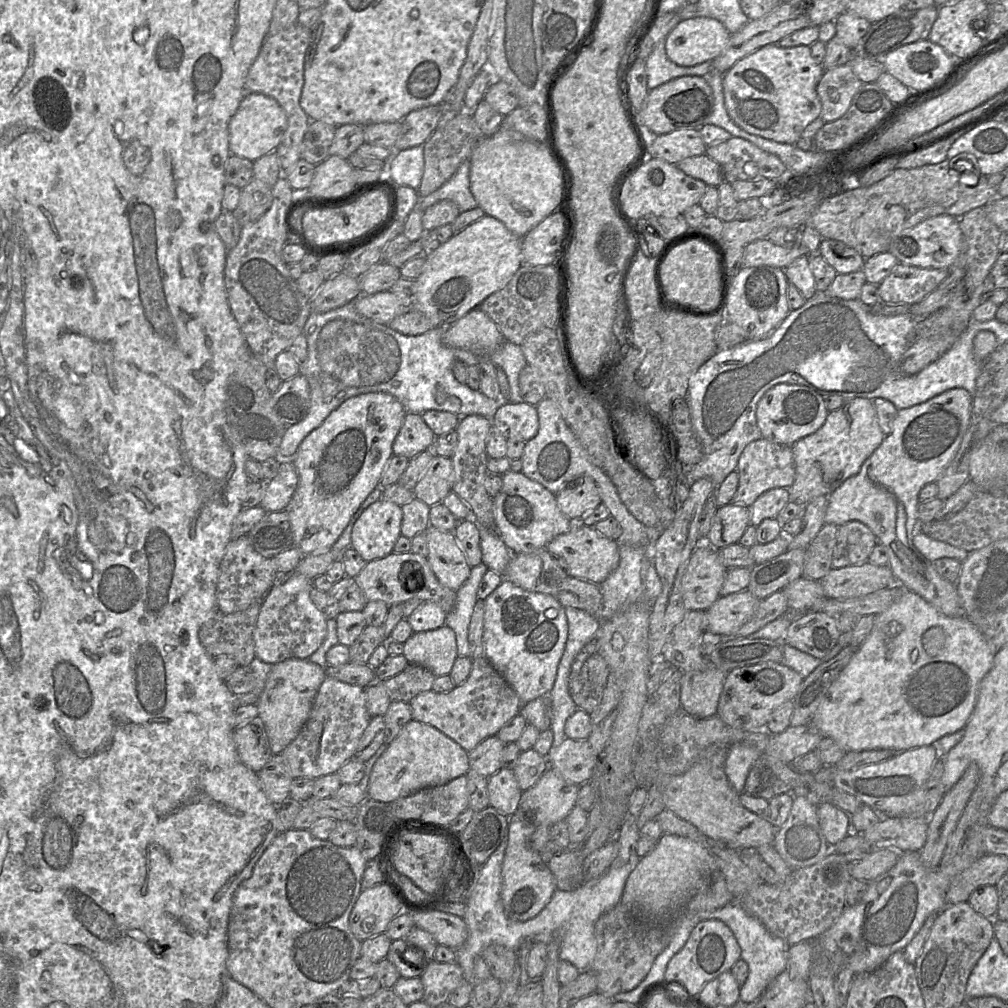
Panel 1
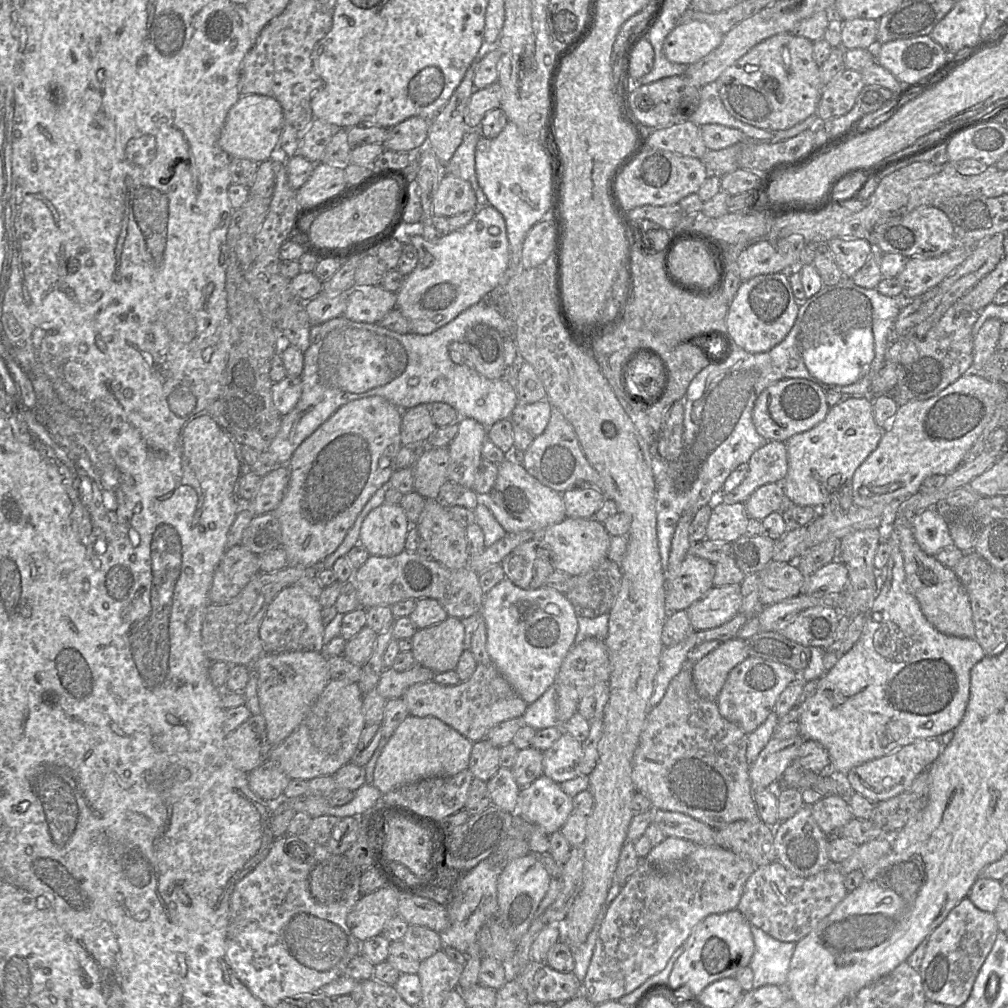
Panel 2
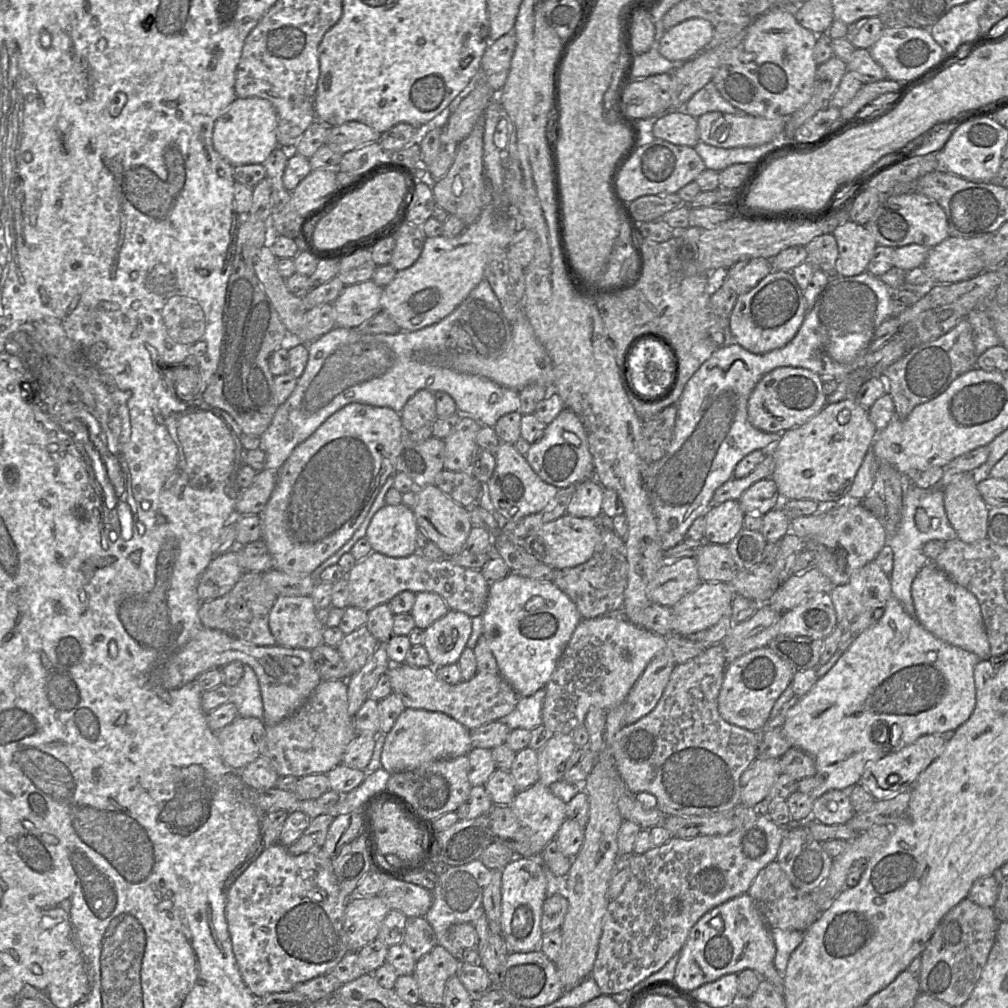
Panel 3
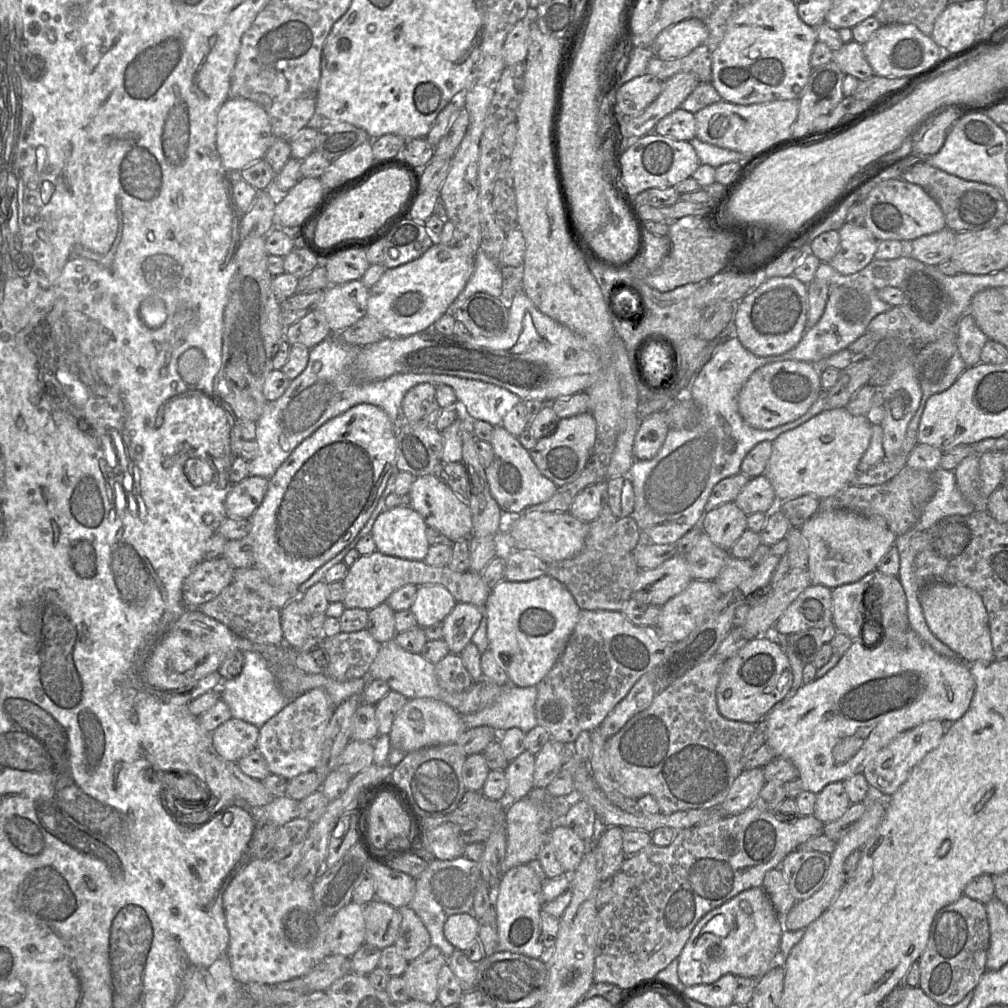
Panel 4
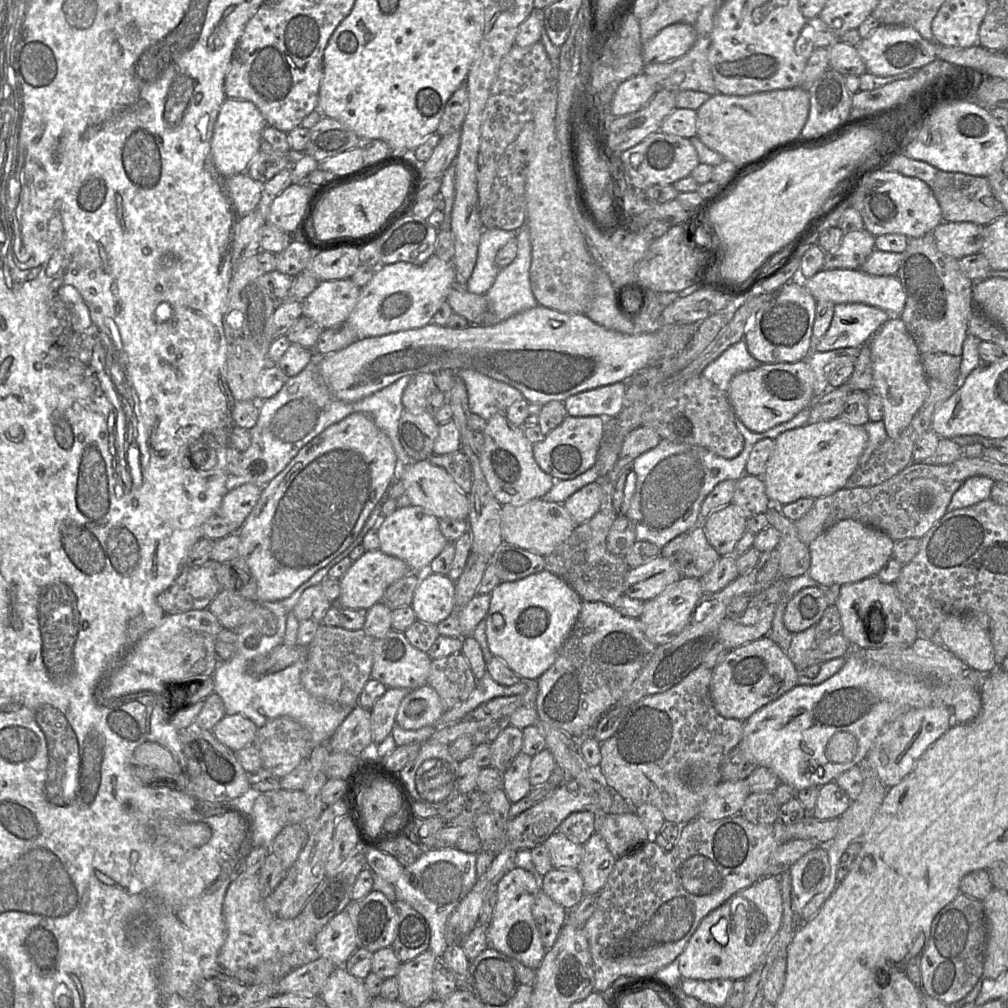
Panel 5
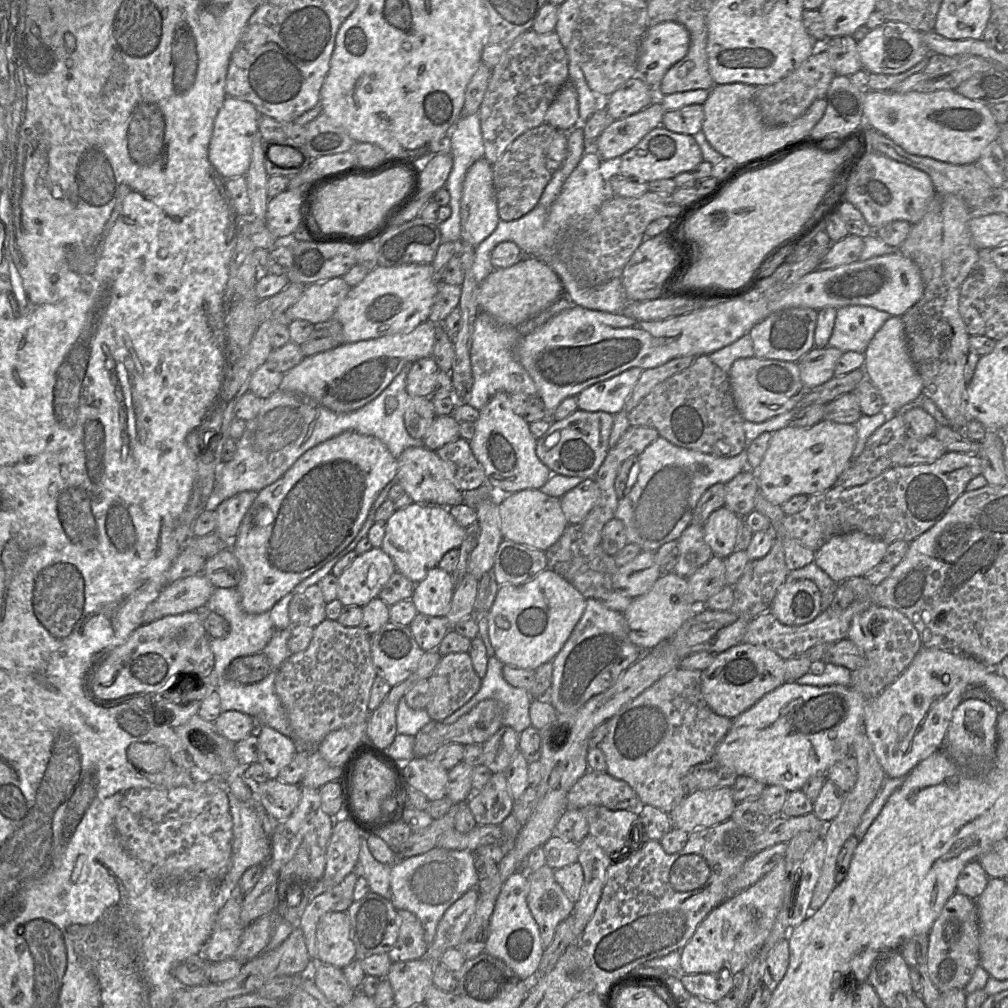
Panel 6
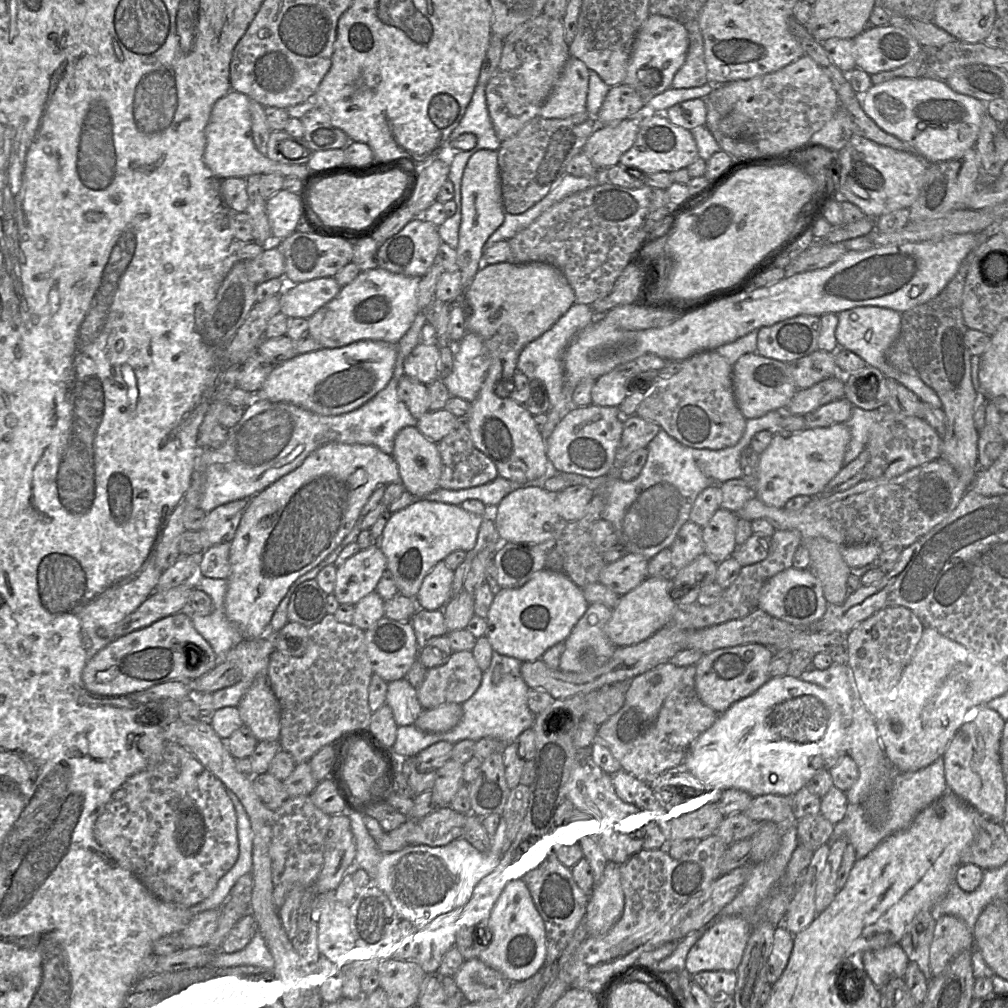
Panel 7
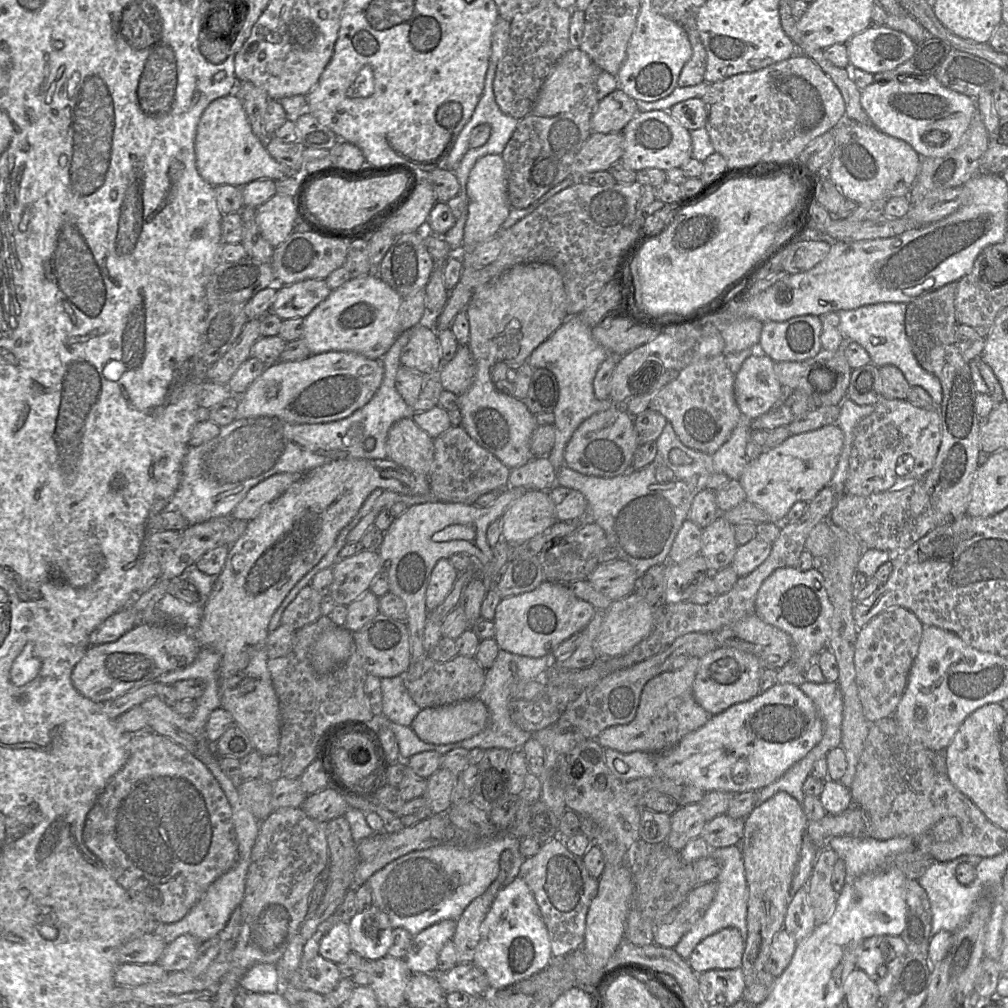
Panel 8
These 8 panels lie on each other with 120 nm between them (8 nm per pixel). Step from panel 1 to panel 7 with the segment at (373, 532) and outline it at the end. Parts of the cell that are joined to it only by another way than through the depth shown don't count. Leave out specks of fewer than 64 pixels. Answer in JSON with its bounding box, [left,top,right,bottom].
[378,499,484,599]

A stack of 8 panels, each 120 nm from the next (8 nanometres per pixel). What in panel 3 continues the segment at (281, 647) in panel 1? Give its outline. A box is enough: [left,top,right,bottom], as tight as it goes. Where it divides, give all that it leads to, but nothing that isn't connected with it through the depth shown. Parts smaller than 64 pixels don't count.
[269,596,324,650]

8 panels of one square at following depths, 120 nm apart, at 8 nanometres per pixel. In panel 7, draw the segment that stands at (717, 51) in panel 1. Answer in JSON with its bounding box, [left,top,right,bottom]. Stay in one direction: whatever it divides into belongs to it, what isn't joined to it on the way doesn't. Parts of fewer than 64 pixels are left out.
[623,14,689,100]

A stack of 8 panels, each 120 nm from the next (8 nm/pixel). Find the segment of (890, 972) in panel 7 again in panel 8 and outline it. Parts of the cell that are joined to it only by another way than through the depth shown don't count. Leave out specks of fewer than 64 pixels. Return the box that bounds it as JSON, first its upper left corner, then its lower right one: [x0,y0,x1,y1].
[855,936,907,980]

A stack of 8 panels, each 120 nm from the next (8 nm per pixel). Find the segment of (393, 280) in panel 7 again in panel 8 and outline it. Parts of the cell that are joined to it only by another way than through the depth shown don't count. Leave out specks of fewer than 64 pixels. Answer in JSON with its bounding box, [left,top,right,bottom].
[303,274,403,360]

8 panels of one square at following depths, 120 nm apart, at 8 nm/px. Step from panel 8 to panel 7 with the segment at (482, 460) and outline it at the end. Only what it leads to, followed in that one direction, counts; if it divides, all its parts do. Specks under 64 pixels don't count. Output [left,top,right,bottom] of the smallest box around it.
[437,429,499,489]

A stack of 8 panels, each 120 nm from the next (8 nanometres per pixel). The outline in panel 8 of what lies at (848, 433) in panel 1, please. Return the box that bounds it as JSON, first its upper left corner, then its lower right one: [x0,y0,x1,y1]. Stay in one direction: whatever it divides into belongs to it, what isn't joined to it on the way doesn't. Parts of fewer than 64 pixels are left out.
[738,424,844,524]

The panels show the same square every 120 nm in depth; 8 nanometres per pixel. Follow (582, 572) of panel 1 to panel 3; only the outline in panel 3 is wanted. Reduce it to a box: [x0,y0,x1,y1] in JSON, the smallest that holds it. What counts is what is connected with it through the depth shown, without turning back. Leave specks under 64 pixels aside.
[529,514,602,569]

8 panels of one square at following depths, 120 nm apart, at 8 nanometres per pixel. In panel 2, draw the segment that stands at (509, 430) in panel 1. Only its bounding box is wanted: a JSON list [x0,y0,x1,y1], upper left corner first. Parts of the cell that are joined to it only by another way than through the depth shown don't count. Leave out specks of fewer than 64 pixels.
[510,399,552,437]

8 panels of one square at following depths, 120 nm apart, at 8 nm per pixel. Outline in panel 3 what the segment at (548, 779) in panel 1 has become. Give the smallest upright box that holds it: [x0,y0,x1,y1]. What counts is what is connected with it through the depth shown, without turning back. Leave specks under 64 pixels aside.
[510,781,567,855]

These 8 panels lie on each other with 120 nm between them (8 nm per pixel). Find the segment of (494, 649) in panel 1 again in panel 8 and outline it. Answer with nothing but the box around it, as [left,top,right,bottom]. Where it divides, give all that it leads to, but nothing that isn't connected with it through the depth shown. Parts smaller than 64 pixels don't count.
[492,581,596,658]

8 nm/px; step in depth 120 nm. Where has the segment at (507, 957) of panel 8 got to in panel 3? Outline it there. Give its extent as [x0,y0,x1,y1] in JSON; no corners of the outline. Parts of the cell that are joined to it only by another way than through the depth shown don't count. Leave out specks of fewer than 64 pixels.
[501,856,547,952]

